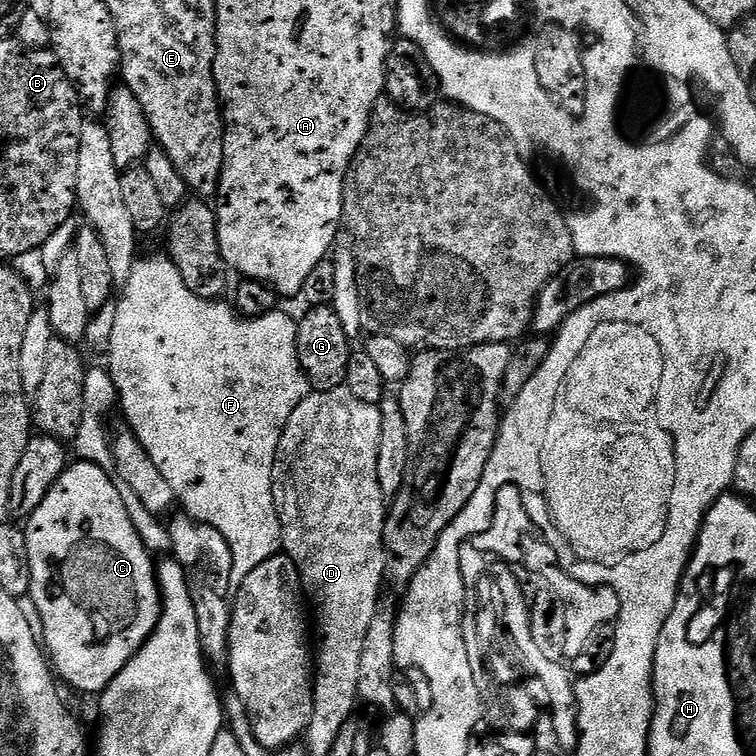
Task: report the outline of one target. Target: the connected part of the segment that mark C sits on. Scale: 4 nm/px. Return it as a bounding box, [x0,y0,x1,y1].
[26,462,160,694]

